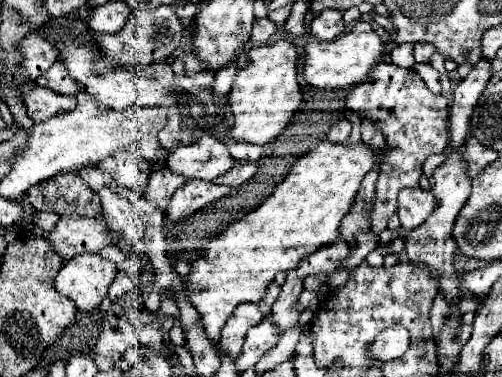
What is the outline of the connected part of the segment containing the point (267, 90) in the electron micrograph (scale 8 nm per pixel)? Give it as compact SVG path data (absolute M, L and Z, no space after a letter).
M290 41L248 45L238 53L238 73L230 91L230 113L234 117L232 139L266 145L282 133L302 103L302 91L296 81L296 61L298 55Z

